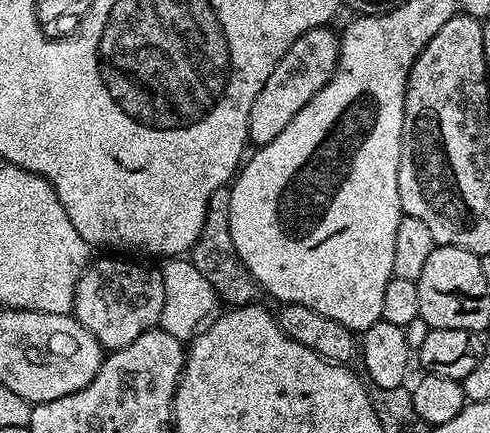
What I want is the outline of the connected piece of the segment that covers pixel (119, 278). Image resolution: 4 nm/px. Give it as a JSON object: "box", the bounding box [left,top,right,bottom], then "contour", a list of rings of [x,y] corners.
{"box":[72,261,164,350],"contour":[[[97,261],[83,274],[72,313],[98,338],[103,350],[123,349],[132,339],[158,325],[164,303],[162,274],[126,261]]]}

